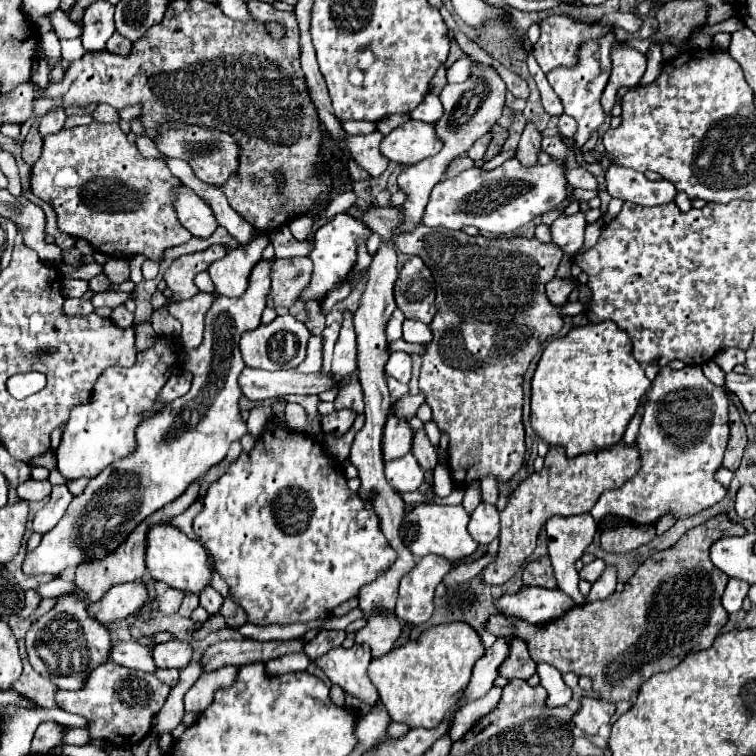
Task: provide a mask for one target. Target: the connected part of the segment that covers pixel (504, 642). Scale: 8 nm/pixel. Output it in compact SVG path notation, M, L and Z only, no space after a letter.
M497 637L497 641L485 651L485 655L475 663L473 667L473 675L471 675L471 681L467 685L467 689L463 691L461 699L459 699L459 707L461 709L463 705L475 701L475 699L481 699L495 683L495 679L499 677L497 669L499 665L503 663L503 659L509 655L509 641L513 637Z

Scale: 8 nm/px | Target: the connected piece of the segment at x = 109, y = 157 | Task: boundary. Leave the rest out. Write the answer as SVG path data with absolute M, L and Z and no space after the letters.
M99 121L47 135L43 139L43 153L31 171L31 191L55 209L57 225L63 233L89 241L93 249L107 257L125 259L145 253L149 261L161 261L167 249L189 241L189 231L179 225L175 207L171 205L175 199L173 189L179 185L181 181L169 171L163 159L143 157L137 145L127 141L117 123Z

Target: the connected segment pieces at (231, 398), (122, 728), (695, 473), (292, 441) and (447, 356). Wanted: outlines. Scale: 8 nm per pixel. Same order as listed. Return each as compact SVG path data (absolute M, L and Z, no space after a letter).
M288 225L277 230L269 235L273 240L274 259L263 259L255 265L249 277L249 287L241 297L221 297L213 301L205 315L203 343L199 349L185 351L183 367L193 373L191 391L169 403L159 415L145 419L135 433L137 451L109 465L103 473L89 481L87 489L79 497L73 497L63 519L43 535L41 545L35 551L27 553L23 563L23 571L27 575L59 575L67 567L105 557L119 547L121 541L151 513L181 497L191 483L201 479L213 465L221 463L229 451L229 445L247 433L247 423L239 415L241 389L237 379L245 369L239 353L239 337L243 331L255 329L261 323L261 313L271 289L273 261L308 256L313 249L312 241L297 241Z
M103 663L91 671L83 689L77 691L57 691L57 705L67 711L87 719L87 731L91 741L107 741L113 747L131 749L139 741L143 741L153 727L153 717L161 711L171 687L161 683L155 675L143 673L137 669L127 669L117 663Z
M687 365L681 371L661 367L647 397L635 447L643 453L641 469L613 491L605 491L591 515L601 521L605 515L619 515L637 525L655 525L665 513L689 517L699 513L725 495L725 489L713 479L721 467L729 443L729 399L723 387L713 385L699 365Z
M271 423L263 431L263 435L257 439L255 447L249 453L241 453L239 459L229 465L227 473L209 485L207 495L203 499L203 511L195 517L193 529L199 535L199 539L203 541L203 545L215 557L217 571L229 585L229 593L231 593L233 601L247 613L247 623L253 623L253 625L291 625L291 623L311 623L311 621L327 619L337 605L357 597L359 589L363 585L371 583L379 573L383 573L395 561L395 551L391 549L391 545L387 545L387 539L383 537L383 533L379 529L377 515L373 513L373 509L369 509L365 505L365 501L357 493L353 493L347 487L347 479L343 475L343 465L335 457L331 457L325 451L323 443L319 443L317 439L313 439L305 433L291 431L277 423Z
M425 225L395 237L395 245L403 253L421 257L431 269L437 285L437 313L429 325L433 341L427 347L427 355L423 355L419 389L433 409L433 421L449 435L451 477L459 487L467 487L485 475L507 481L519 471L525 455L525 433L521 423L523 375L543 343L563 327L559 311L545 297L545 285L555 277L563 251L553 243L545 245L537 239L469 237L463 231L429 229Z

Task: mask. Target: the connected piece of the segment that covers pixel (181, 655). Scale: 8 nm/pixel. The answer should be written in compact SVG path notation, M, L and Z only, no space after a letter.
M171 639L167 643L155 645L153 659L161 669L183 669L193 659L193 647L187 641Z

